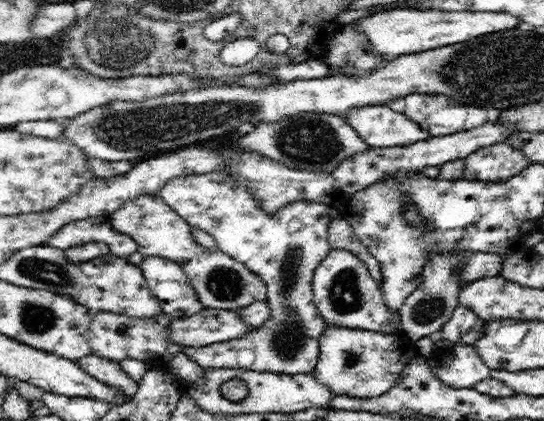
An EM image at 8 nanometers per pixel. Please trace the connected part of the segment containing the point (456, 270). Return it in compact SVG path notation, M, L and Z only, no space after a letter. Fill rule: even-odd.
M463 252L457 255L439 255L427 262L422 284L401 305L399 312L401 316L401 333L410 343L419 341L421 337L430 336L442 331L442 327L451 319L455 307L457 307L457 293L459 287L465 281L499 275L505 267L509 258L497 253Z

